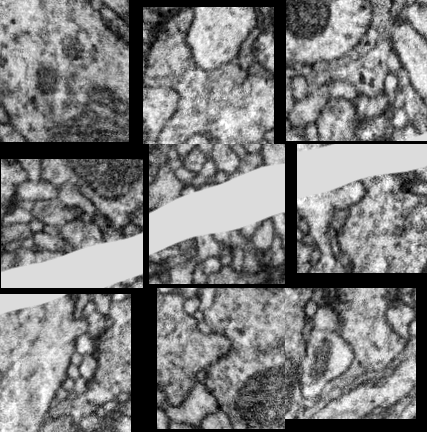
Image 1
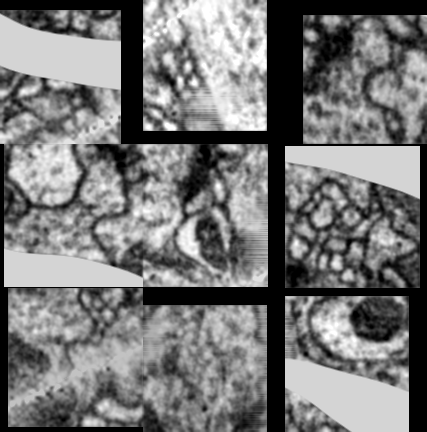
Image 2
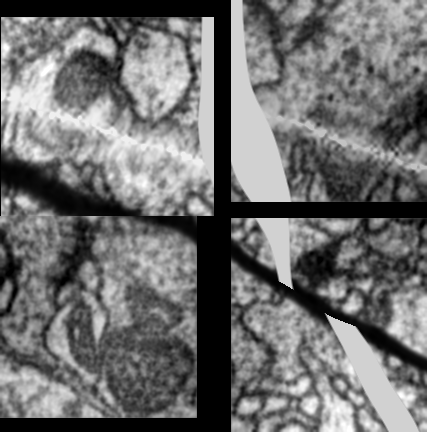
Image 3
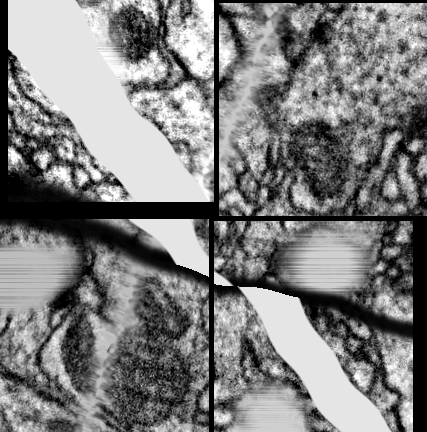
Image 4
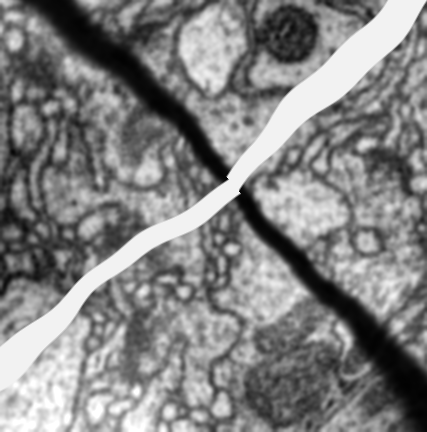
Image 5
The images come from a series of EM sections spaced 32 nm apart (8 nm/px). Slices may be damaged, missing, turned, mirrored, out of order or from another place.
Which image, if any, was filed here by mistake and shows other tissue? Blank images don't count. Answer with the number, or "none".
none

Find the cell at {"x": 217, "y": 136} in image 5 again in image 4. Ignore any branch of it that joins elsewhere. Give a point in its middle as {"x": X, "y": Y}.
{"x": 204, "y": 115}

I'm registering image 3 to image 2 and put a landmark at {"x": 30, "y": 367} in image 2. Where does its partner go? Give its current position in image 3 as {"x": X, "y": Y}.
{"x": 158, "y": 323}

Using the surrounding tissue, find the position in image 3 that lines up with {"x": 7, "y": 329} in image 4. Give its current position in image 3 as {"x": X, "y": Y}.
{"x": 9, "y": 309}

